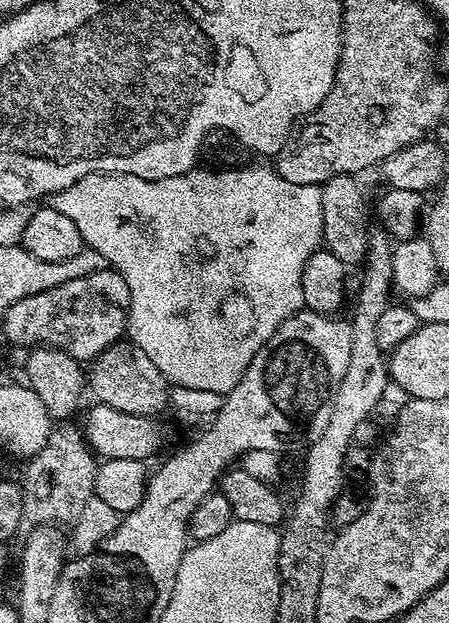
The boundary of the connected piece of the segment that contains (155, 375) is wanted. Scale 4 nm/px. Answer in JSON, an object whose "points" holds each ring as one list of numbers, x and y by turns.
{"points":[[129,340,116,341,94,359,88,370,88,388,99,403,139,416,157,417,159,410,167,409,170,402,168,380,147,353]]}

